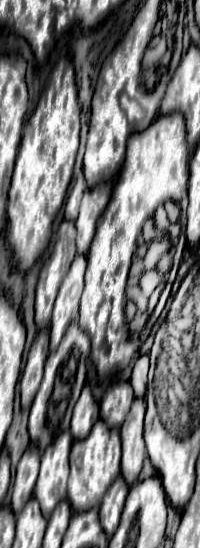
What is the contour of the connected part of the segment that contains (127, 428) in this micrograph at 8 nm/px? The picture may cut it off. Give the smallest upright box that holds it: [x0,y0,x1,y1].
[120,398,146,486]

